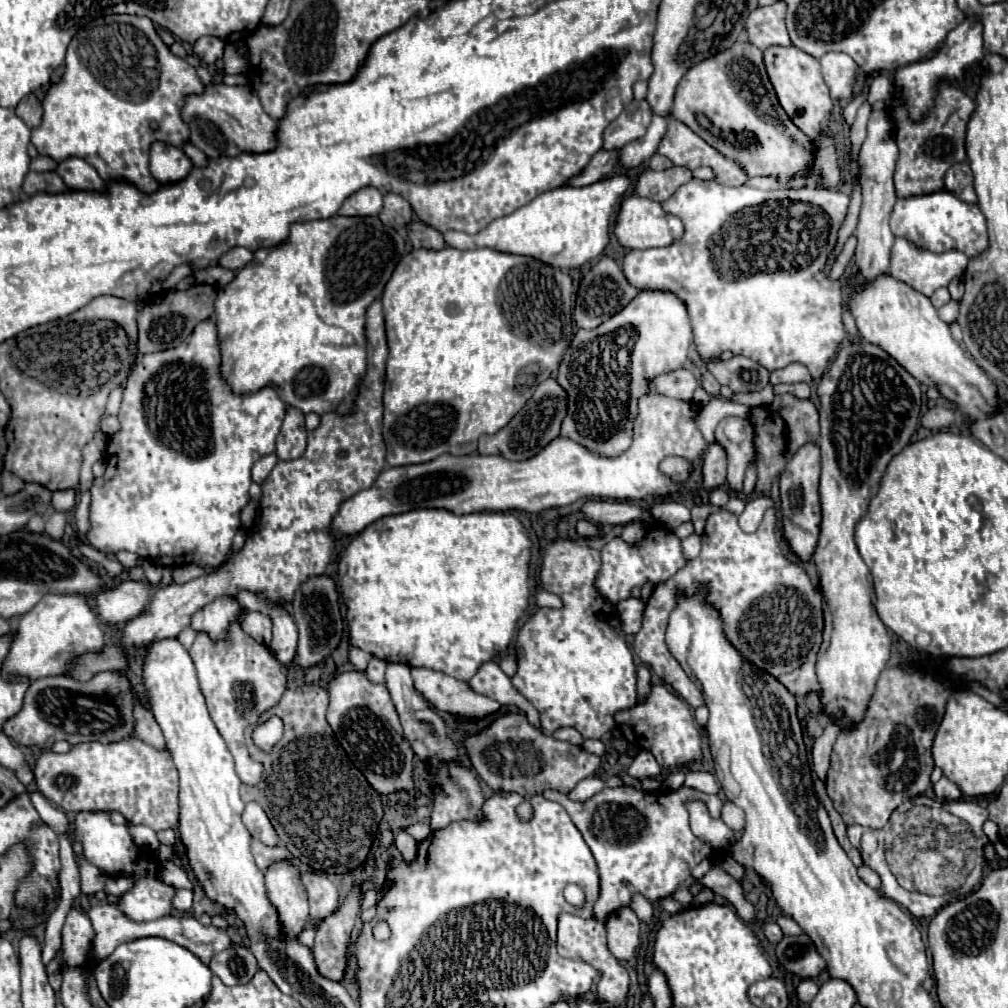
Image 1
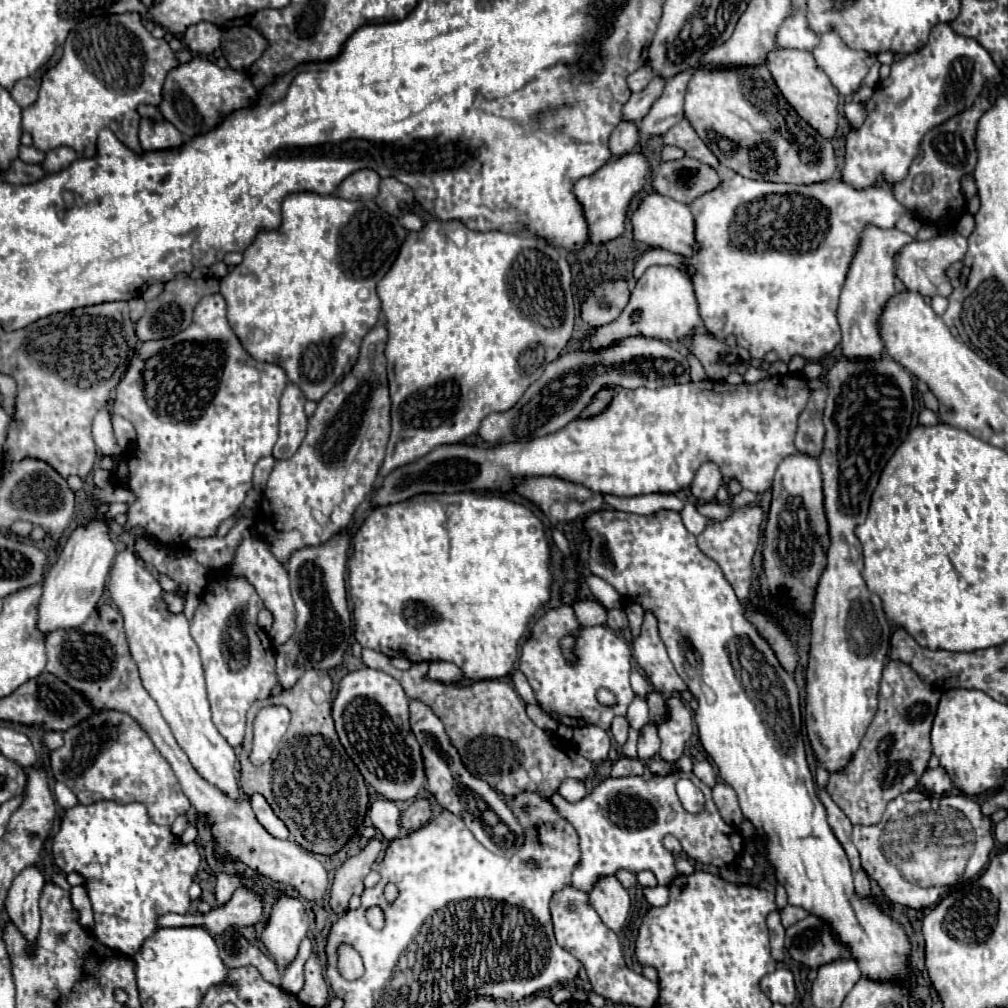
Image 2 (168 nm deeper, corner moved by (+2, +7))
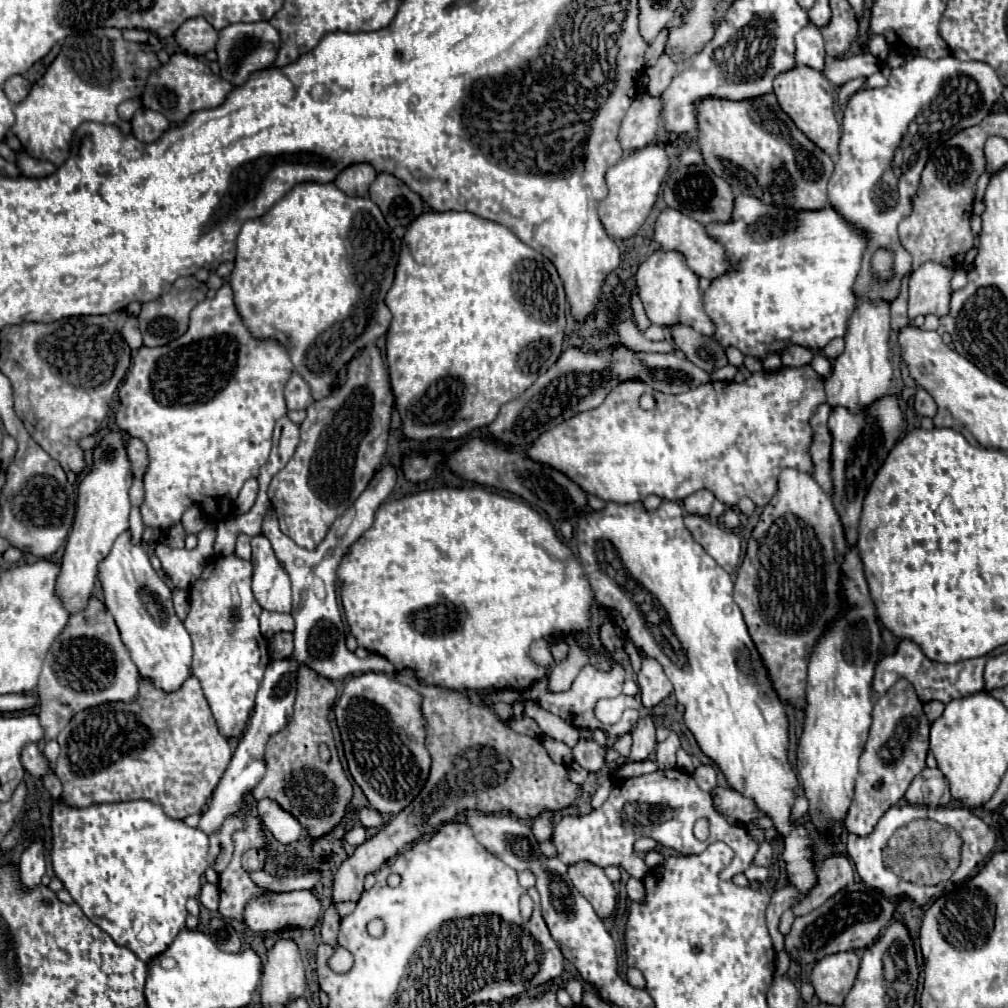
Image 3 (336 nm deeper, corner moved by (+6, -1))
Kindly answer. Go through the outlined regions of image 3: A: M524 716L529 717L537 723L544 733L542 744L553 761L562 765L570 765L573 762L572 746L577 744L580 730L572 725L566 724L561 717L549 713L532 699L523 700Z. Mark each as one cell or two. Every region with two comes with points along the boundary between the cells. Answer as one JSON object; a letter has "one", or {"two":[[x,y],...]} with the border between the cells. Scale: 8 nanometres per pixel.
{"A":{"two":[[544,736],[548,735],[562,740],[571,747]]}}

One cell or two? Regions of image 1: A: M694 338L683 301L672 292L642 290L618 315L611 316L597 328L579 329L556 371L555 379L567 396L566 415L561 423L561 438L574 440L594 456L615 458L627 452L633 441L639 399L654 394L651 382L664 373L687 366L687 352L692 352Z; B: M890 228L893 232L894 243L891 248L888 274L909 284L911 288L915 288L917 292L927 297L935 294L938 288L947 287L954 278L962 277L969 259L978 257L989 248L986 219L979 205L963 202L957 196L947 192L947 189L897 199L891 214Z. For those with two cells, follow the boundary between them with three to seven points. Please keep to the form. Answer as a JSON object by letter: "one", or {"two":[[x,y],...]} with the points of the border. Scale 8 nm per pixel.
{"A":"one","B":{"two":[[894,237],[906,237],[919,247],[935,253],[957,249],[962,251],[968,259]]}}

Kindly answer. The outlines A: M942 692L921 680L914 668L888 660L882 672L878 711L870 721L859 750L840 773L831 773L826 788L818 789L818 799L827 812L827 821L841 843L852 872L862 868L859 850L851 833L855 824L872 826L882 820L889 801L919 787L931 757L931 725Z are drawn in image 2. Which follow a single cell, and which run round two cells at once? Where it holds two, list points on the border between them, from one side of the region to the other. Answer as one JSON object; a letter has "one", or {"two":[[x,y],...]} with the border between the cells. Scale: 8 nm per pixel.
{"A":{"two":[[826,788],[826,792],[832,801],[853,825]]}}

